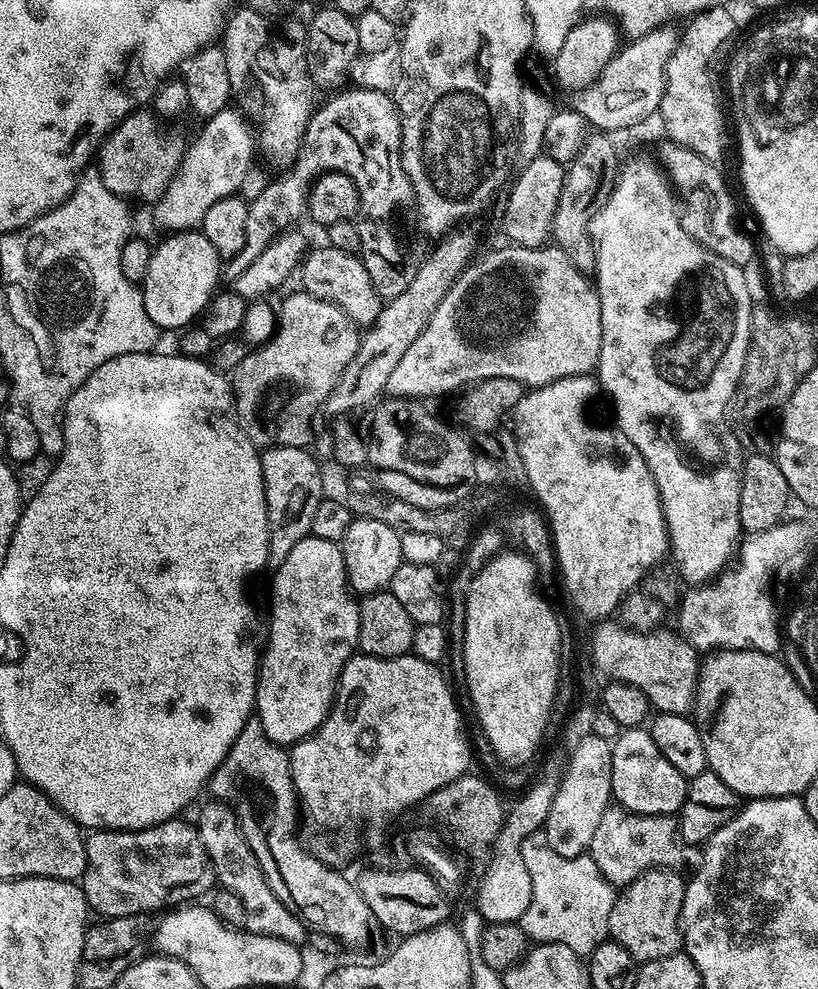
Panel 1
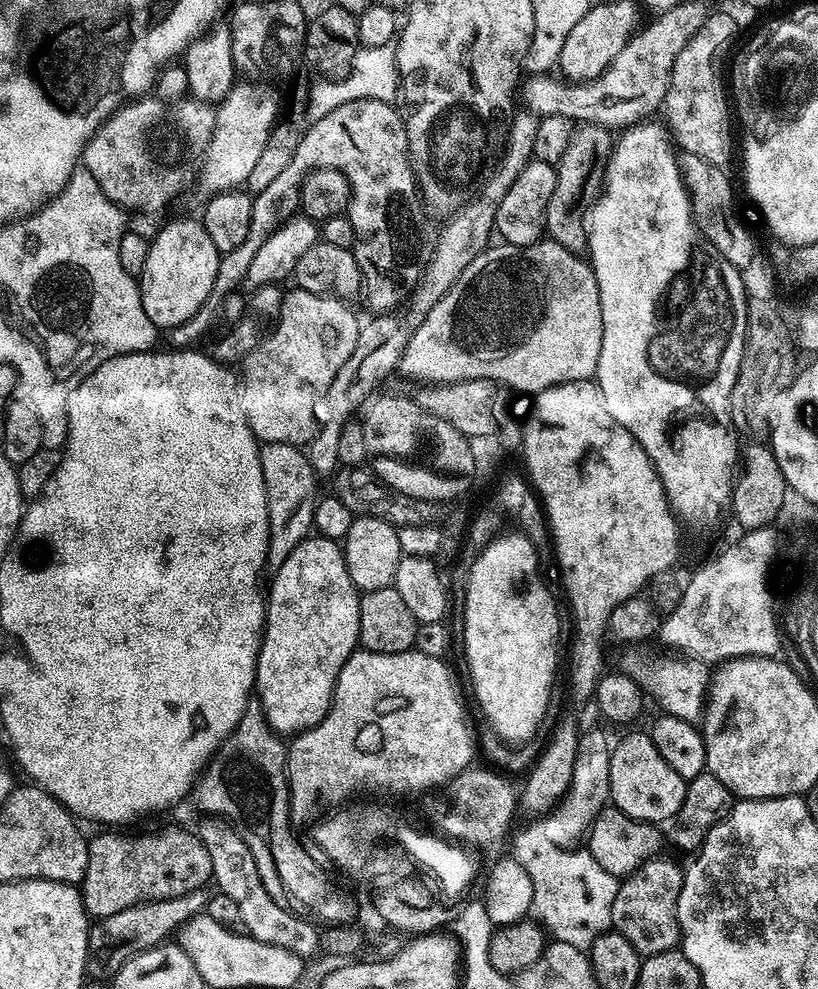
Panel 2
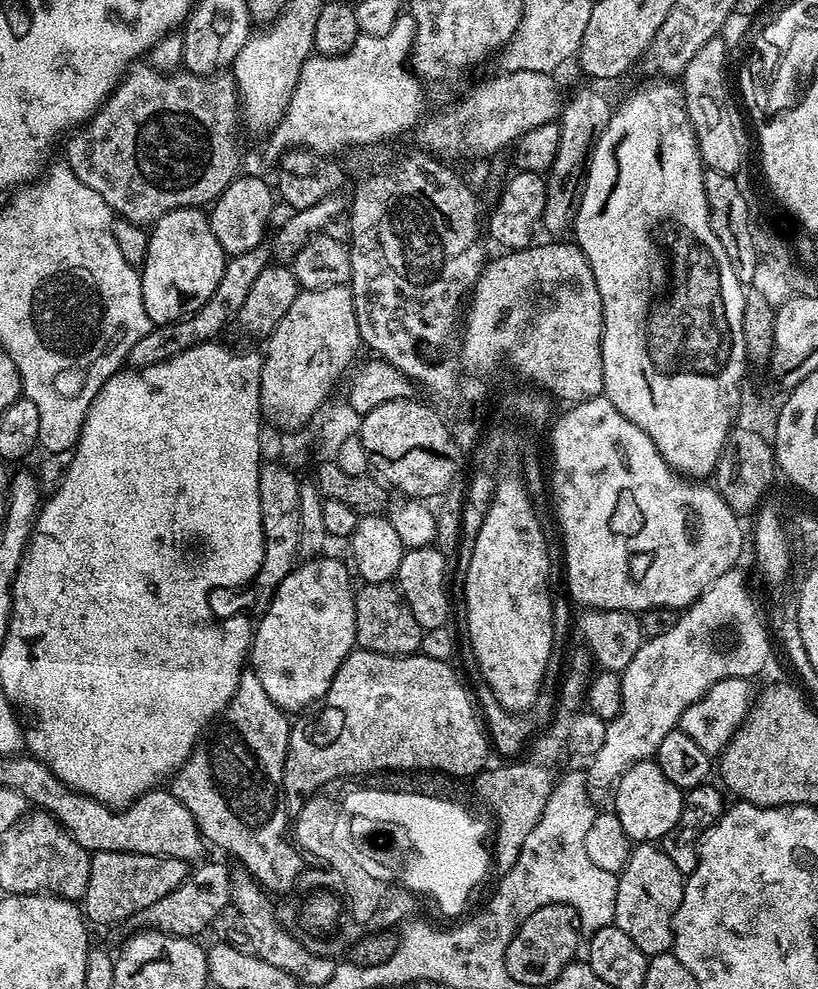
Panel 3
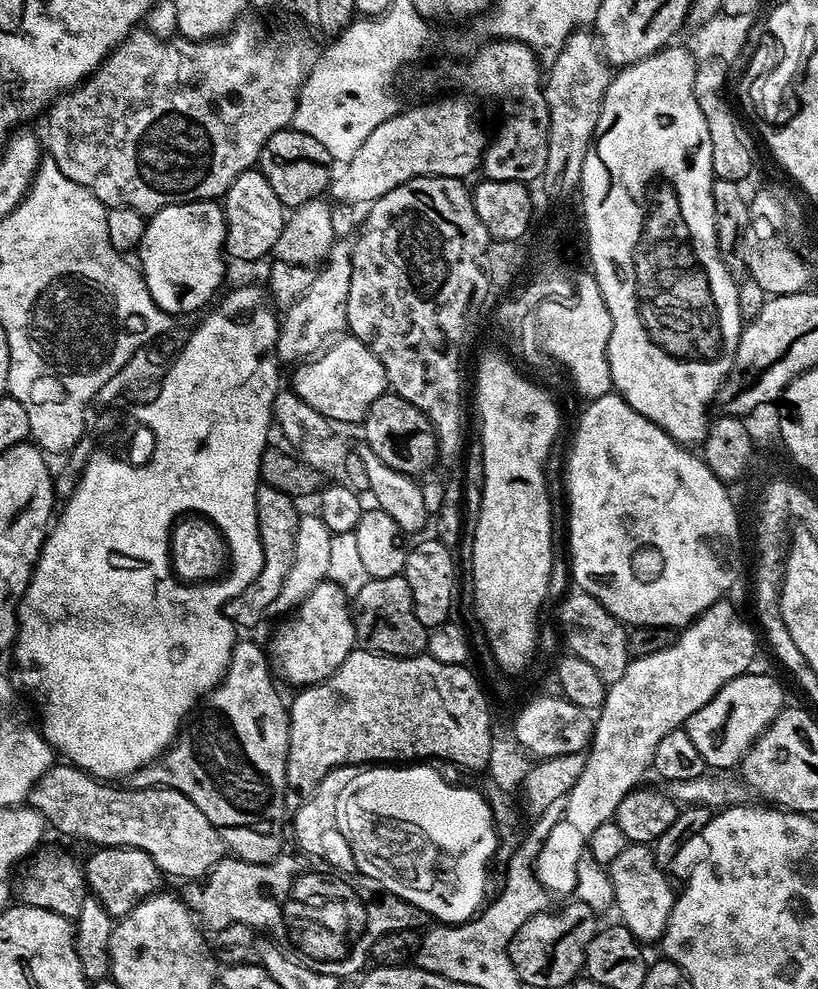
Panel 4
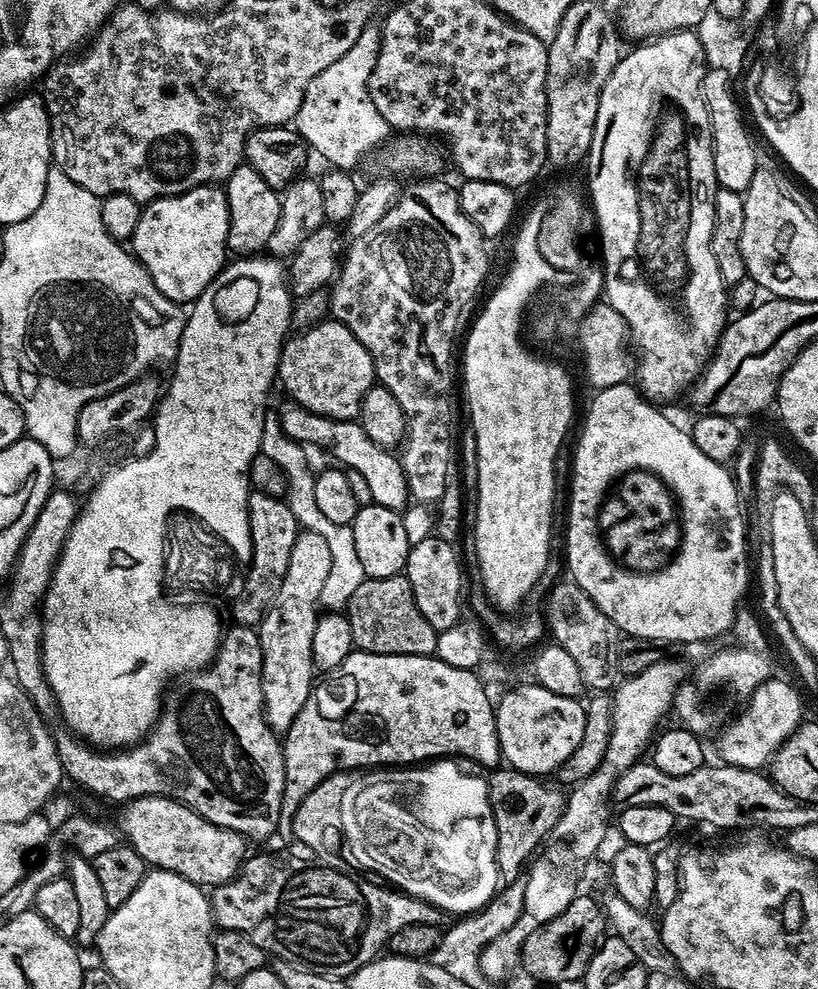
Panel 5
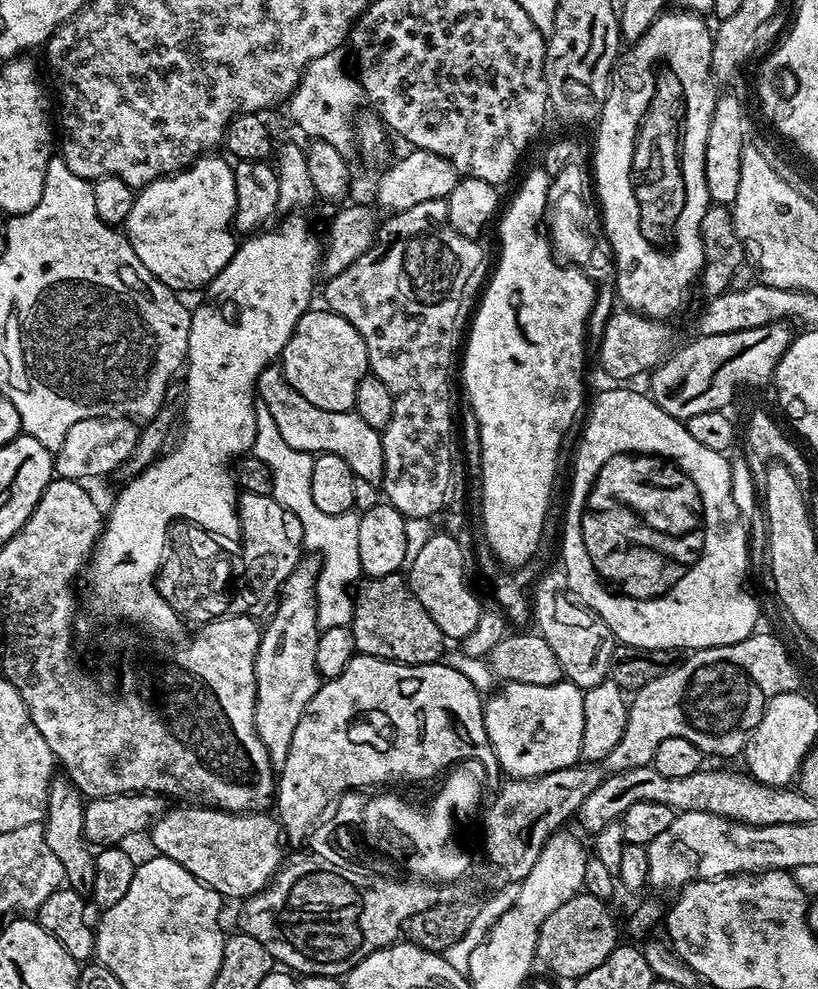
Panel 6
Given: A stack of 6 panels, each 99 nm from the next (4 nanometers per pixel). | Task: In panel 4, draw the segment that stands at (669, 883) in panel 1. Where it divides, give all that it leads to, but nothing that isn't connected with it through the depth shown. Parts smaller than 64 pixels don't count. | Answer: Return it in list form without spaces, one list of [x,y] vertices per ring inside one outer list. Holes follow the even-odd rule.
[[[631,842],[610,865],[614,912],[620,915],[619,923],[623,928],[630,930],[632,937],[638,941],[660,942],[664,939],[670,910],[677,898],[677,893],[674,888],[672,892],[672,884],[664,872],[667,872],[665,865],[656,860],[655,851],[649,845]]]

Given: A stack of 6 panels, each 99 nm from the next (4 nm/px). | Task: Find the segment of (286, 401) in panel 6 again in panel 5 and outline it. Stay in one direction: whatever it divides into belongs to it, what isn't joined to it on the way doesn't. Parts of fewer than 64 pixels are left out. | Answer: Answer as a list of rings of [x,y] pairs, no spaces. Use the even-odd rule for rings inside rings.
[[[288,402],[288,405],[278,412],[278,419],[285,434],[297,444],[317,444],[318,447],[325,448],[336,459],[333,461],[339,462],[345,469],[358,470],[358,474],[362,474],[362,478],[366,478],[370,485],[373,504],[386,506],[398,513],[403,513],[404,507],[410,504],[408,483],[400,466],[399,455],[395,451],[378,446],[378,442],[370,442],[370,434],[366,434],[366,430],[362,430],[356,420],[332,420],[328,416],[308,412],[295,402]]]

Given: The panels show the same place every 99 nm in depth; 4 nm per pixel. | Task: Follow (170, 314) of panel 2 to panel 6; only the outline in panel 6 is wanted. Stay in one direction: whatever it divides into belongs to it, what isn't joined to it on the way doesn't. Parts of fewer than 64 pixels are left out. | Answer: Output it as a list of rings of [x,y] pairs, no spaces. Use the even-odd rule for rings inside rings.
[[[205,154],[187,168],[173,172],[170,176],[162,176],[153,184],[139,189],[130,210],[126,235],[134,254],[138,254],[138,262],[142,262],[142,266],[146,266],[146,270],[150,270],[150,274],[154,274],[158,282],[177,294],[192,292],[195,288],[207,289],[212,279],[230,262],[238,247],[238,240],[234,235],[236,195],[233,165],[216,155],[220,154]]]

